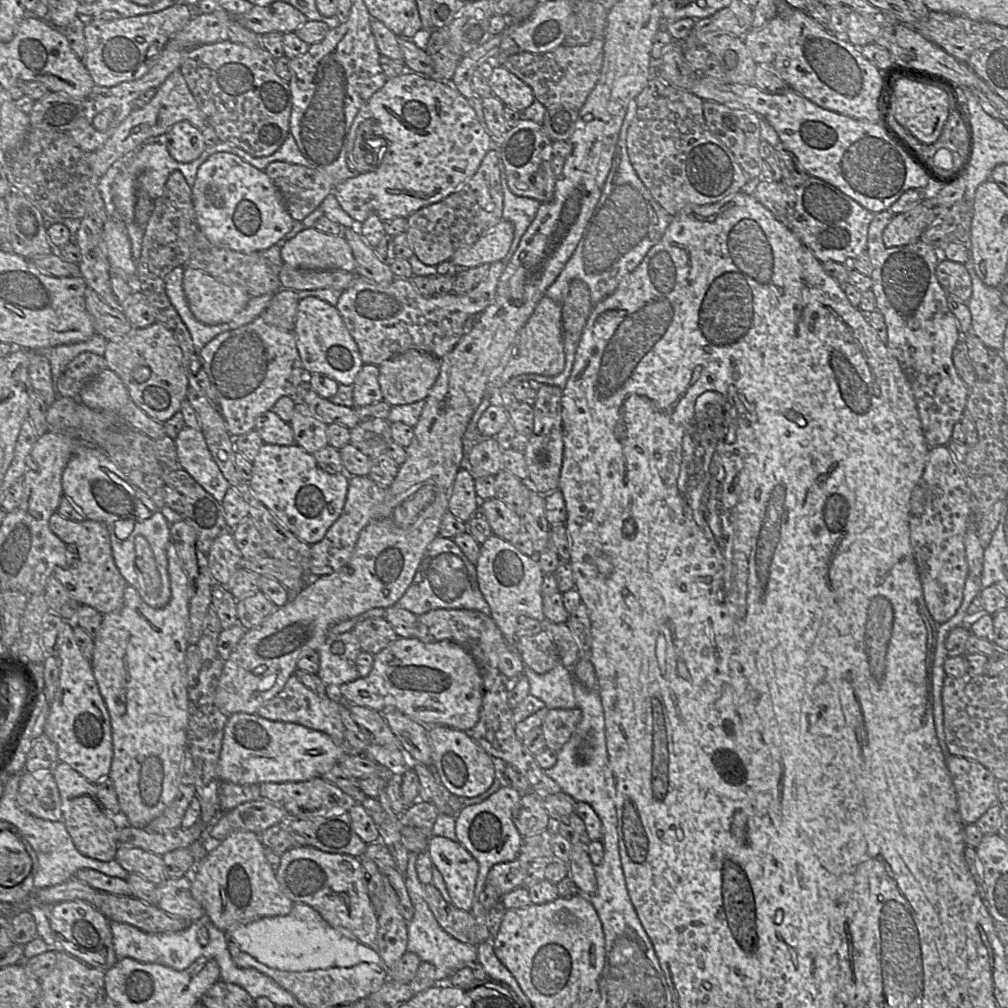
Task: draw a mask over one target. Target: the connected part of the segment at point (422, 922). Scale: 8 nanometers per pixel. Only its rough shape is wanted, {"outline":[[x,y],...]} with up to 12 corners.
{"outline":[[409,852],[404,874],[414,907],[407,951],[433,964],[438,981],[476,963],[477,946],[439,925]]}

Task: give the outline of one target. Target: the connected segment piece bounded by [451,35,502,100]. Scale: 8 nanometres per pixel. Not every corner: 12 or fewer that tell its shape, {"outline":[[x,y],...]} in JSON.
{"outline":[[501,35],[461,57],[451,82],[468,100],[473,72],[500,53]]}

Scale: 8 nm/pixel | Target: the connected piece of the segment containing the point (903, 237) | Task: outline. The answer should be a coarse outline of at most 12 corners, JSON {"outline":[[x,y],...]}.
{"outline":[[924,199],[895,214],[883,231],[886,247],[919,240],[927,227]]}

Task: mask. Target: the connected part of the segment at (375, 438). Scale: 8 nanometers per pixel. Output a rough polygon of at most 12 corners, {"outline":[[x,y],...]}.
{"outline":[[372,418],[350,429],[349,444],[370,458],[393,440],[390,422]]}

